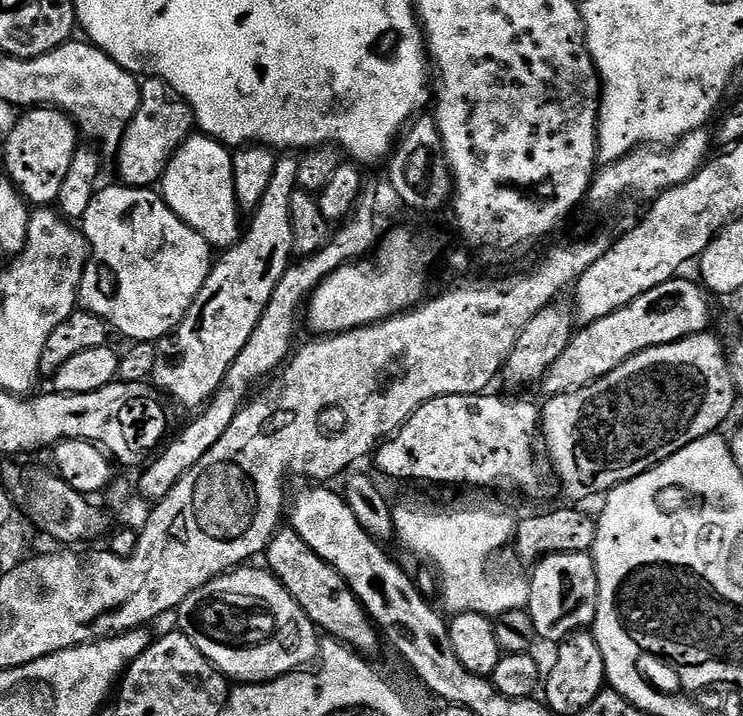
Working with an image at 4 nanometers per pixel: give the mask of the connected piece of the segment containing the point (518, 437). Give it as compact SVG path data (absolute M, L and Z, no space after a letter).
M493 394L443 396L426 402L396 433L380 443L374 453L376 468L392 480L421 480L424 484L473 484L476 488L517 488L532 492L540 484L536 469L538 433L542 428L539 407L524 400L503 400Z

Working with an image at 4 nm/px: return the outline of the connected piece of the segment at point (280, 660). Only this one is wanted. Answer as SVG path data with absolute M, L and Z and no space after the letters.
M237 566L222 576L215 576L185 598L178 609L179 631L190 638L190 642L202 650L205 658L232 682L267 684L269 680L290 676L297 670L315 665L322 652L322 640L316 625L310 622L302 606L294 602L288 589L281 586L271 572L263 567L248 567L252 566Z

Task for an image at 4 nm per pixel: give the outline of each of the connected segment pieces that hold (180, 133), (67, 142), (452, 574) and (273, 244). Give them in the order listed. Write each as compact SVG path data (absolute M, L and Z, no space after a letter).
M148 78L140 85L140 105L124 131L120 149L114 153L116 168L130 188L152 188L164 178L166 166L181 144L193 135L192 107L164 80Z
M30 108L23 113L24 117L13 126L8 132L8 141L4 144L4 168L6 171L7 179L14 182L14 186L17 190L24 196L24 199L28 201L29 205L32 206L52 206L55 205L56 199L58 198L58 190L62 190L62 182L66 179L66 173L70 170L70 162L74 162L74 154L78 147L78 141L76 141L76 136L78 137L78 128L74 123L71 116L66 112L60 111L59 108Z
M396 508L392 513L395 535L416 556L429 560L438 577L438 597L444 603L443 611L448 614L477 612L489 618L502 615L506 610L518 610L528 603L528 582L520 576L495 576L488 567L492 555L499 548L509 547L514 536L514 520L488 508L456 508L453 512L435 512L432 508Z
M284 154L279 157L274 166L274 174L270 178L270 187L266 190L265 197L262 202L258 202L255 212L251 213L249 222L246 224L246 231L241 235L240 239L223 253L224 256L215 261L212 265L212 272L206 278L206 282L202 286L202 290L198 290L198 298L194 298L194 302L190 306L190 310L182 318L182 322L176 327L176 331L169 332L163 340L156 344L157 361L154 362L154 368L150 377L151 383L155 385L161 393L173 396L178 403L184 408L196 408L207 405L209 401L215 397L216 392L220 389L220 383L226 378L226 374L230 370L230 366L234 362L234 358L238 358L238 354L242 354L244 347L250 342L250 334L254 334L254 326L258 326L258 322L262 318L262 314L266 310L266 306L270 302L270 294L274 294L274 286L278 286L278 282L282 278L282 274L288 268L288 265L293 263L294 253L292 247L294 246L294 226L290 220L290 198L298 191L296 183L298 182L298 159L295 155Z

